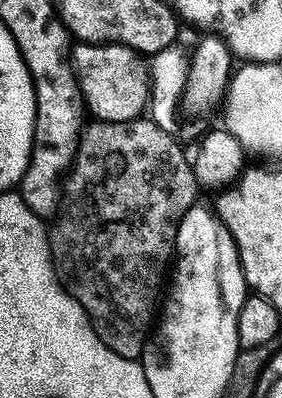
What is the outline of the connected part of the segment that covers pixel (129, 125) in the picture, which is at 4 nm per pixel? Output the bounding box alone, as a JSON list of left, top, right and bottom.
[49,115,201,359]

